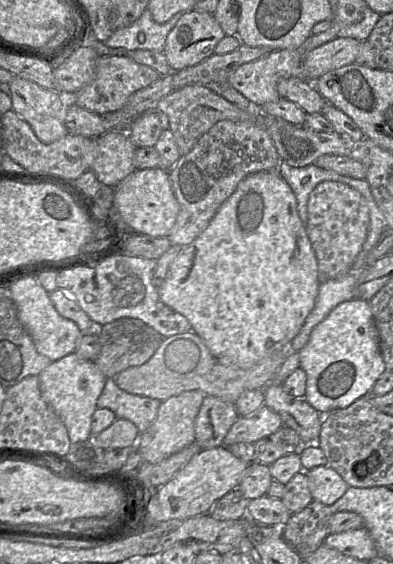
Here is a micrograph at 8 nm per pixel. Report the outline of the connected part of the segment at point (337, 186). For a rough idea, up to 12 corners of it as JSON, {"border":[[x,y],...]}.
{"border":[[338,181],[309,195],[306,231],[319,283],[346,275],[370,211]]}

